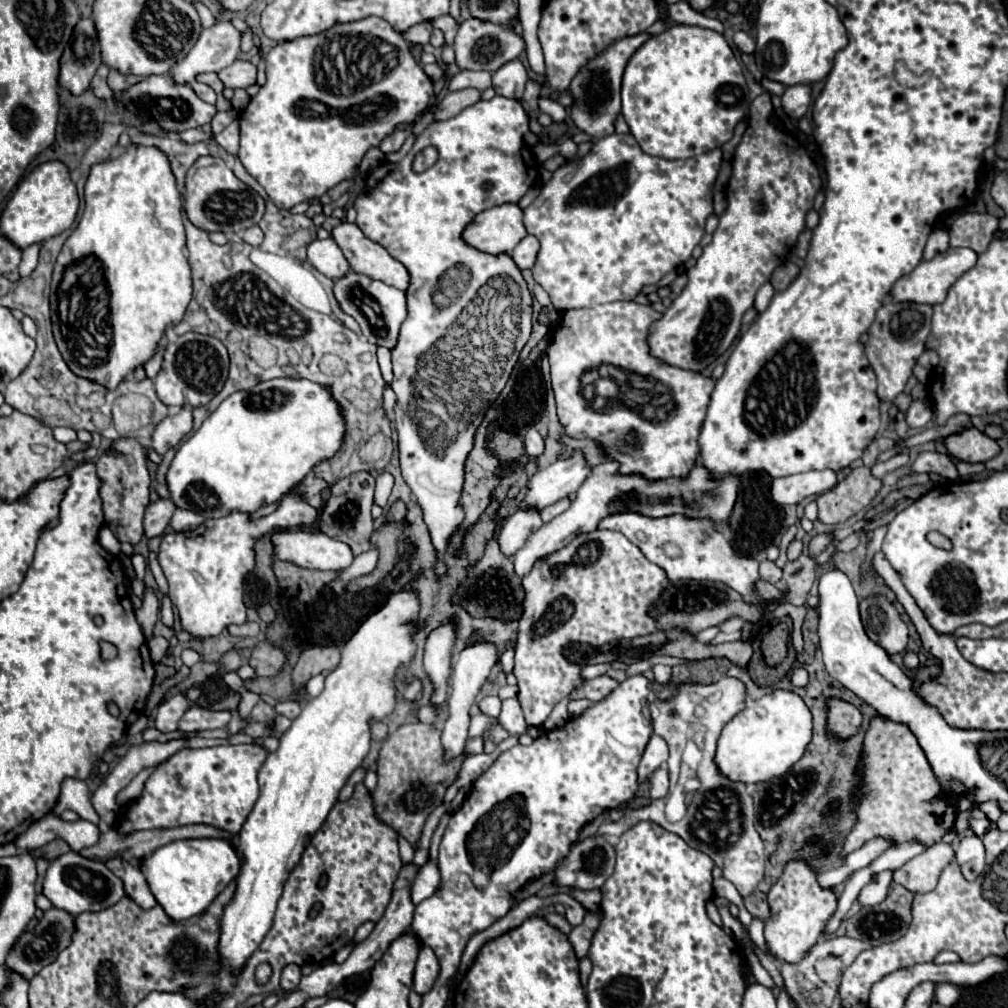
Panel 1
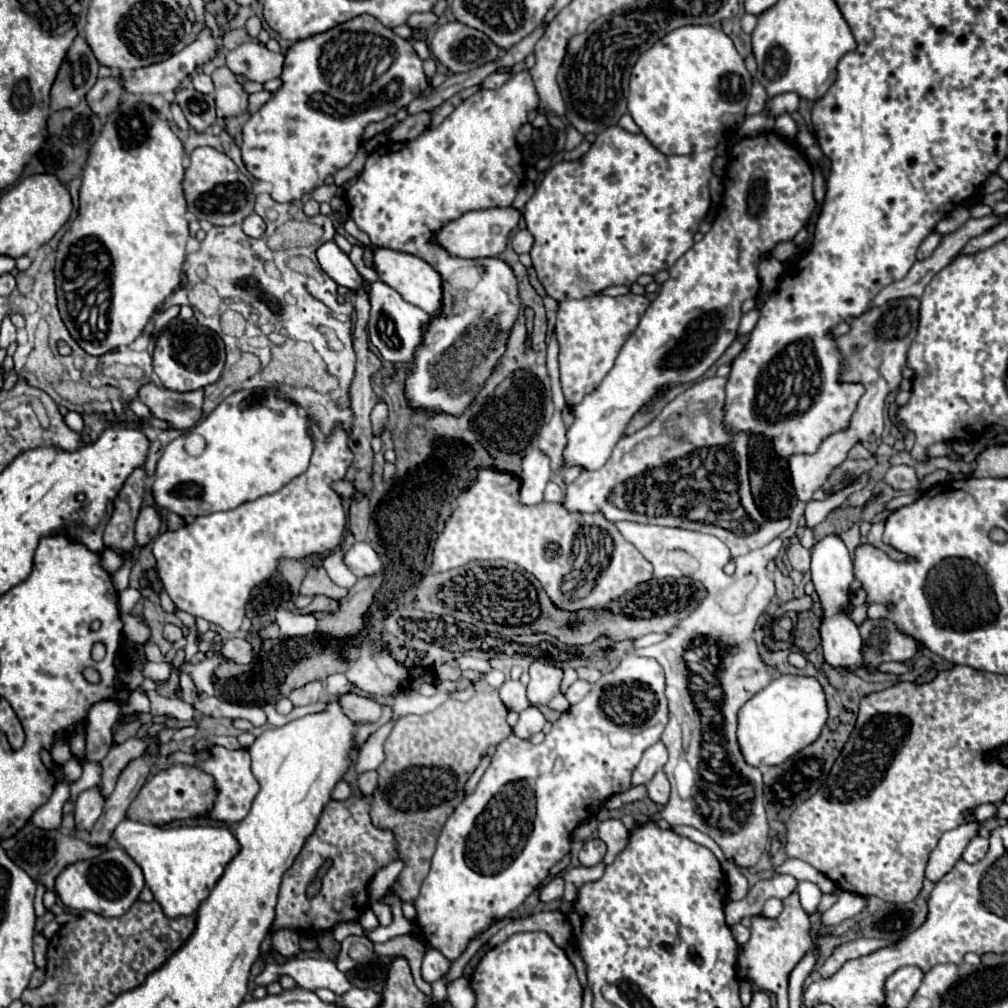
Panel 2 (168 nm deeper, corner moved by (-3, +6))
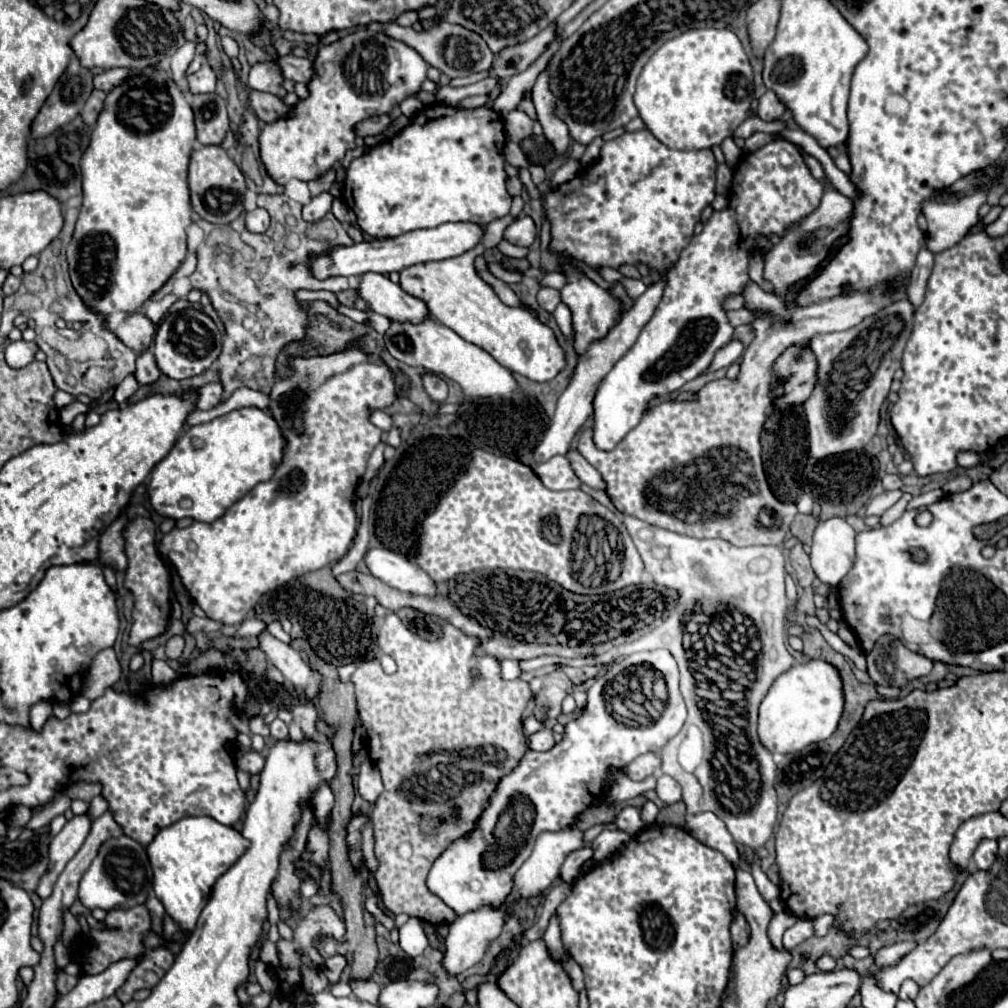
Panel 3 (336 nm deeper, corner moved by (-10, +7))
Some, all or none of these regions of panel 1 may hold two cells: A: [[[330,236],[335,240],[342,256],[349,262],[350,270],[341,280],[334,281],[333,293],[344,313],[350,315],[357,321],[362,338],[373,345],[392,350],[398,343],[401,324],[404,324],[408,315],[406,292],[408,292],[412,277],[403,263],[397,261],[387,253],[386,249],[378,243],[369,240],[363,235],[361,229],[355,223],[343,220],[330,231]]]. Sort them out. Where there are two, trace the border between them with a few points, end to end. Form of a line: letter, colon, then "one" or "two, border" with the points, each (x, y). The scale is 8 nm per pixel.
A: two, border (350, 270), (370, 276), (376, 280), (382, 280), (386, 284), (390, 284), (405, 292)

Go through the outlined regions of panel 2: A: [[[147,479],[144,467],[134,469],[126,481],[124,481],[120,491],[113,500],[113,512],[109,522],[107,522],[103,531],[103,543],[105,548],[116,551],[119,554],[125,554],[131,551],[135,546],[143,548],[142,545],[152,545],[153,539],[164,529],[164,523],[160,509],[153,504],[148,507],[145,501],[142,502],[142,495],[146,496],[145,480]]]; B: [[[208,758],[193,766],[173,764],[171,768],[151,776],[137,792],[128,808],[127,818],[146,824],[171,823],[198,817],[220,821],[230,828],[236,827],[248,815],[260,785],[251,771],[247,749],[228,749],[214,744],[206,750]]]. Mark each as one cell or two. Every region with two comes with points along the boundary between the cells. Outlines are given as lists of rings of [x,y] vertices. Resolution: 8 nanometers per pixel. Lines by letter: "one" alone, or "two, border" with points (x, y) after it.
A: two, border (145, 504), (137, 514), (134, 526), (134, 537), (137, 545)
B: two, border (192, 766), (211, 776), (216, 792), (211, 805), (202, 816)

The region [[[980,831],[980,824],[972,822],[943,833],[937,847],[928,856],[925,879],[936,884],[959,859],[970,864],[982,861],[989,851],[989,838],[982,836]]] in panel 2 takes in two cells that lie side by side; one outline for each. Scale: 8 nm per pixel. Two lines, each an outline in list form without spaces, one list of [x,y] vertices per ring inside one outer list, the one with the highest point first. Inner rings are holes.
[[[972,822],[961,824],[956,829],[943,833],[937,847],[928,856],[925,865],[925,879],[936,884],[946,873],[949,873],[955,863],[962,858],[969,841],[980,831],[980,824]]]
[[[981,832],[978,833],[971,841],[969,841],[962,860],[966,863],[976,864],[984,859],[986,853],[989,851],[989,838],[982,836]]]

